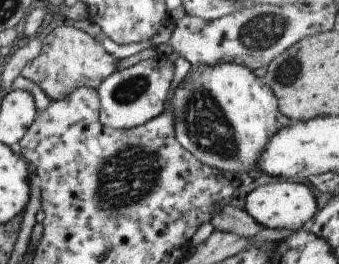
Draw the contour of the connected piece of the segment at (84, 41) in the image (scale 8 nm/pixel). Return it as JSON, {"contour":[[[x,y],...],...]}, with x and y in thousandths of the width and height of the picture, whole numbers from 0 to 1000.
{"contour":[[[171,98],[121,167],[121,189],[65,265],[62,288],[106,314],[153,386],[195,375],[239,330],[289,337],[339,269],[345,227],[304,174],[242,114],[212,98]]]}

